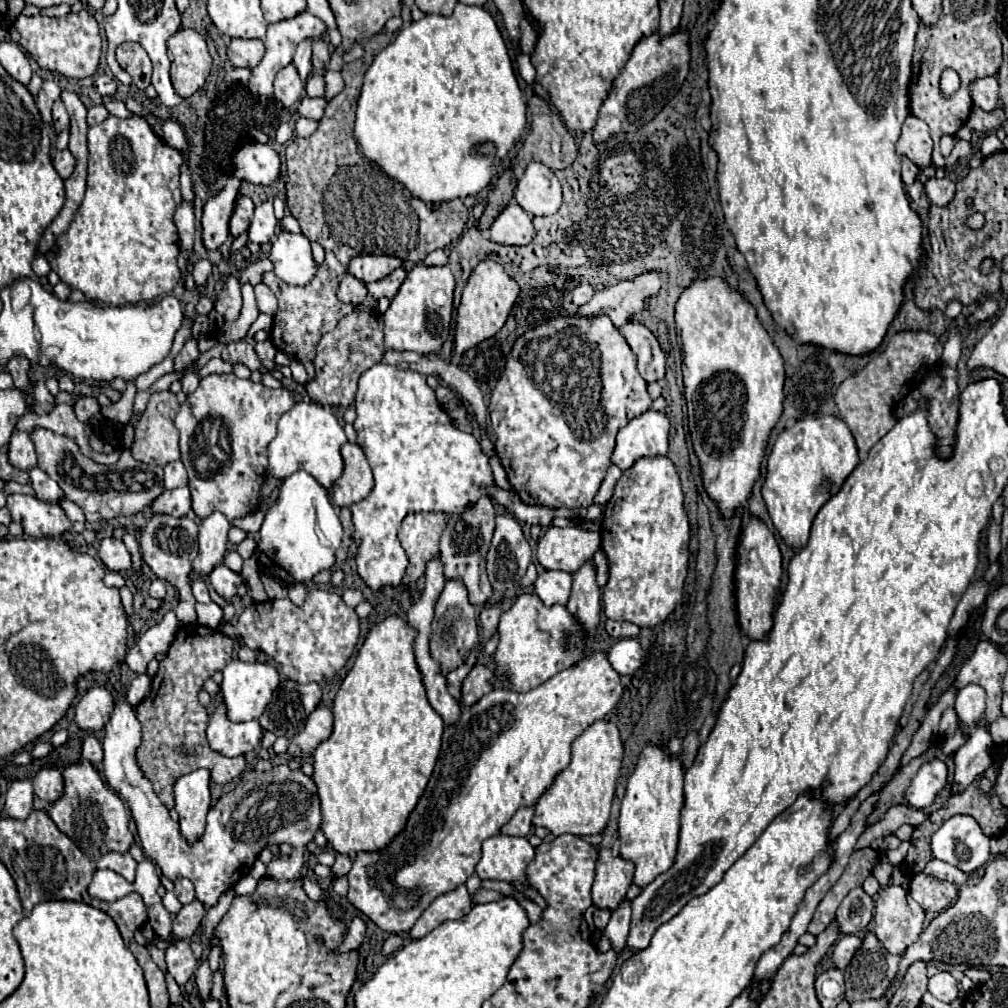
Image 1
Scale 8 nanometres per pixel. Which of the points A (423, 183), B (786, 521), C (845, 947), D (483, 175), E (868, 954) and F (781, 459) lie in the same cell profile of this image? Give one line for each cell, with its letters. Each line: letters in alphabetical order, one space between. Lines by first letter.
A D
B F
C
E

